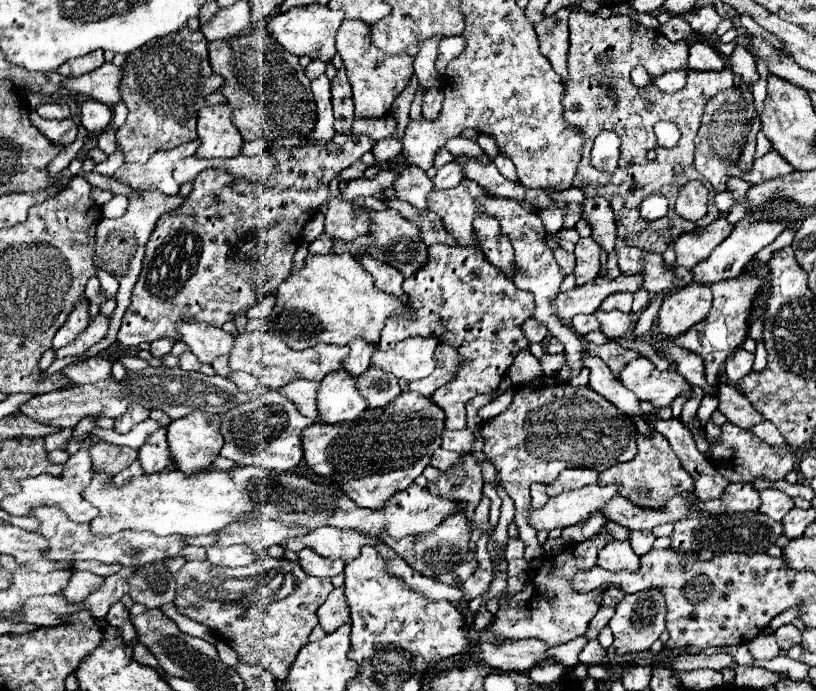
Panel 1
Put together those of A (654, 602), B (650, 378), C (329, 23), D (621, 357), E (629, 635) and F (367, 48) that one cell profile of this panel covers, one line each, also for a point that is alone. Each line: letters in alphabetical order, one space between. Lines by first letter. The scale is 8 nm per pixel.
A E
B
C
D
F

